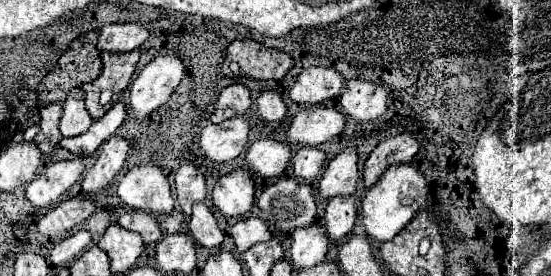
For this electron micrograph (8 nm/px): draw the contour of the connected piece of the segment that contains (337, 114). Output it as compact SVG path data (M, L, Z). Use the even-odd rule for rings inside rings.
M310 107L298 111L290 129L288 143L318 147L344 131L346 115L336 107Z

